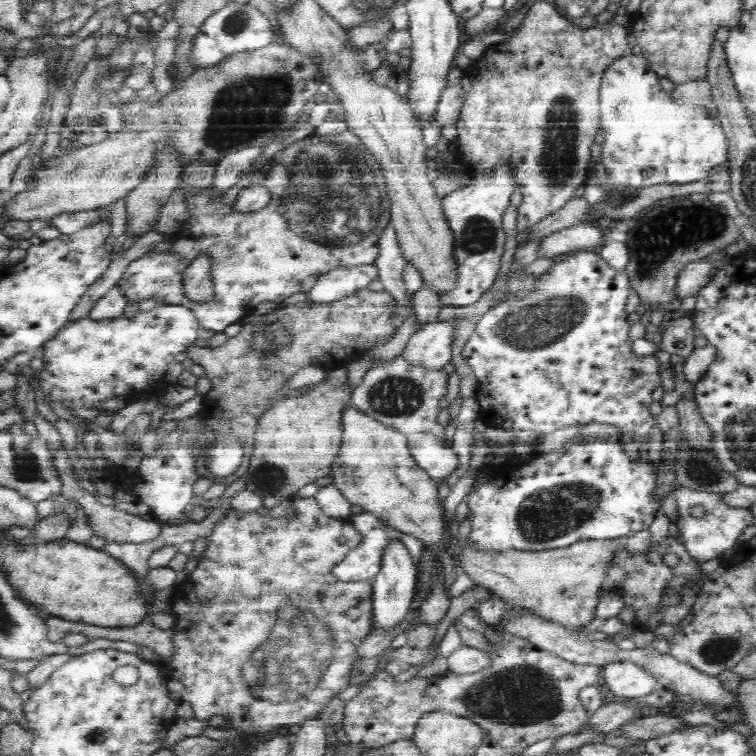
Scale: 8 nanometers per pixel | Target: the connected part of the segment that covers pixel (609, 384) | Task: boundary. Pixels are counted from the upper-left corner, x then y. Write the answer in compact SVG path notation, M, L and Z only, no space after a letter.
M582 249L558 255L558 258L555 258L551 266L538 278L535 278L531 290L522 299L506 298L505 301L490 307L488 312L480 317L480 322L476 322L474 332L462 350L462 356L466 364L474 371L478 379L479 386L476 389L475 398L479 402L480 416L492 418L492 420L481 420L482 423L486 424L487 427L501 428L506 431L530 430L530 432L538 432L538 435L543 436L548 434L548 432L562 430L563 428L574 426L574 424L604 422L604 424L618 426L622 432L632 432L636 443L644 442L648 438L650 430L657 426L657 421L650 414L648 408L652 404L652 392L658 386L662 386L660 366L664 357L651 356L650 358L642 358L642 356L636 356L630 350L632 342L630 342L630 326L628 326L629 316L624 314L628 292L630 292L630 283L626 269L618 270L610 265L605 258L602 258L600 253Z

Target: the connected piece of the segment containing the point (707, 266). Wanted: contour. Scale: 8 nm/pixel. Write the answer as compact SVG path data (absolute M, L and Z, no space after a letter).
M705 258L687 264L678 274L675 293L677 298L696 295L711 279L712 266Z

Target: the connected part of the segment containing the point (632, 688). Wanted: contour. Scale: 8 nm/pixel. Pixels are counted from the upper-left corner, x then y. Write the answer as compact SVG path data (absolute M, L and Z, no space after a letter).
M632 661L611 662L603 666L601 687L611 697L636 698L650 694L657 680Z

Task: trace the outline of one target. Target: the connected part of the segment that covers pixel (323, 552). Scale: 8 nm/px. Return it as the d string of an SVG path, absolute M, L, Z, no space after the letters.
M292 496L273 508L261 507L250 512L232 509L226 512L226 516L223 516L212 528L209 538L211 541L203 551L203 558L199 560L196 570L188 577L188 584L182 584L182 586L190 586L190 596L186 598L180 596L180 600L176 600L170 606L170 612L174 616L172 632L174 632L175 651L170 656L169 666L173 672L171 676L184 686L183 701L190 703L195 718L207 720L214 714L226 716L230 718L229 723L232 724L233 729L246 734L272 733L282 726L294 727L294 724L300 722L317 720L318 715L324 712L326 702L332 701L340 690L344 690L350 684L350 674L354 666L360 662L356 650L360 642L376 627L373 613L373 583L367 580L344 582L330 572L330 567L335 561L346 556L362 542L362 534L349 519L337 519L323 512L314 497Z

